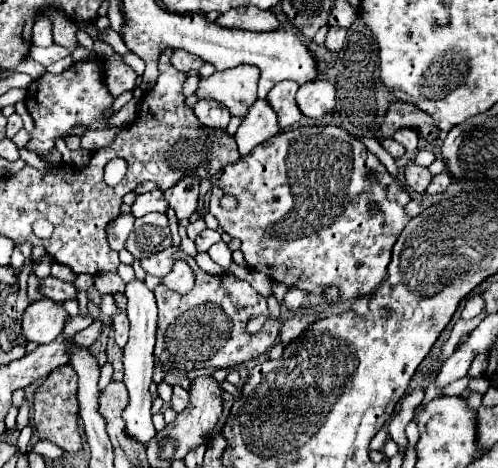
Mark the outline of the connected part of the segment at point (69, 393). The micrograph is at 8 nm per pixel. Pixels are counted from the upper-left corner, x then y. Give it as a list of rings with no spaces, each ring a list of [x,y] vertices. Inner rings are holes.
[[[65,365],[65,367],[59,367],[57,371],[49,373],[45,383],[35,393],[33,419],[35,419],[37,437],[59,445],[63,451],[81,451],[81,437],[79,437],[79,429],[77,429],[77,417],[79,417],[77,373],[71,365]]]

